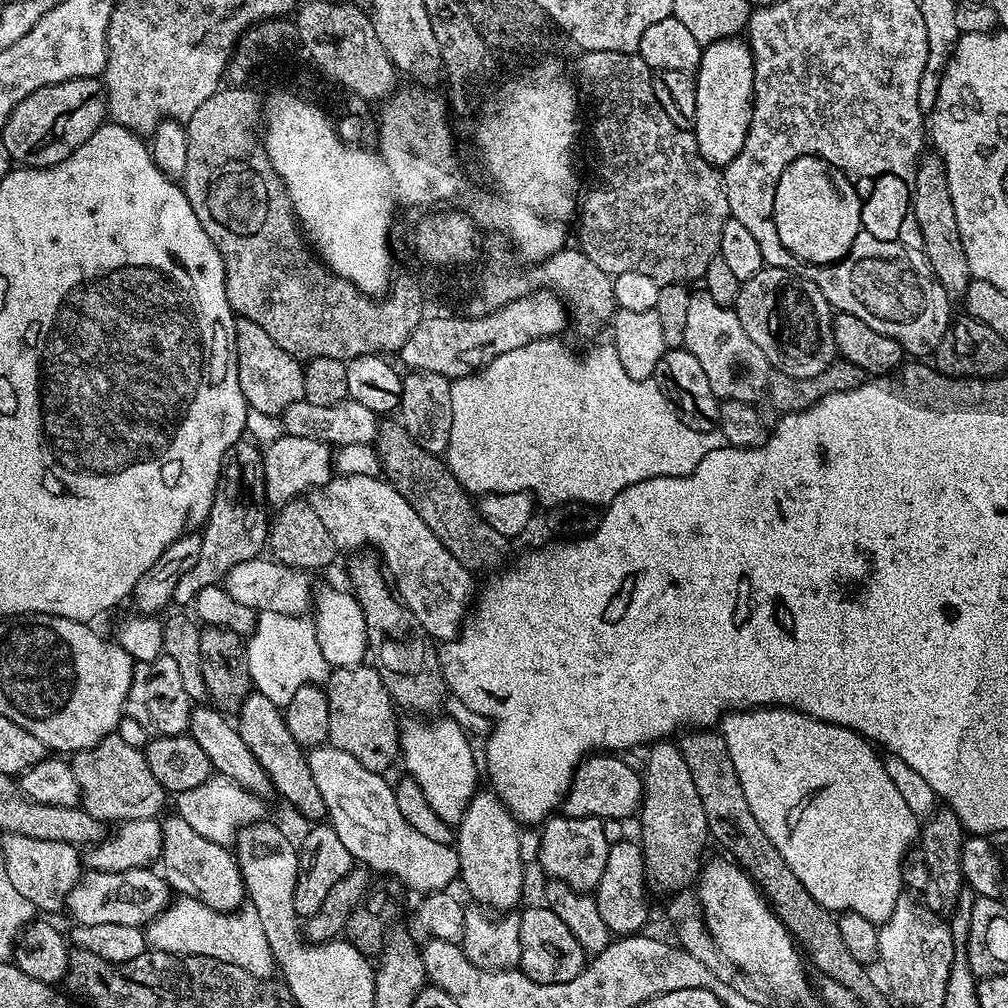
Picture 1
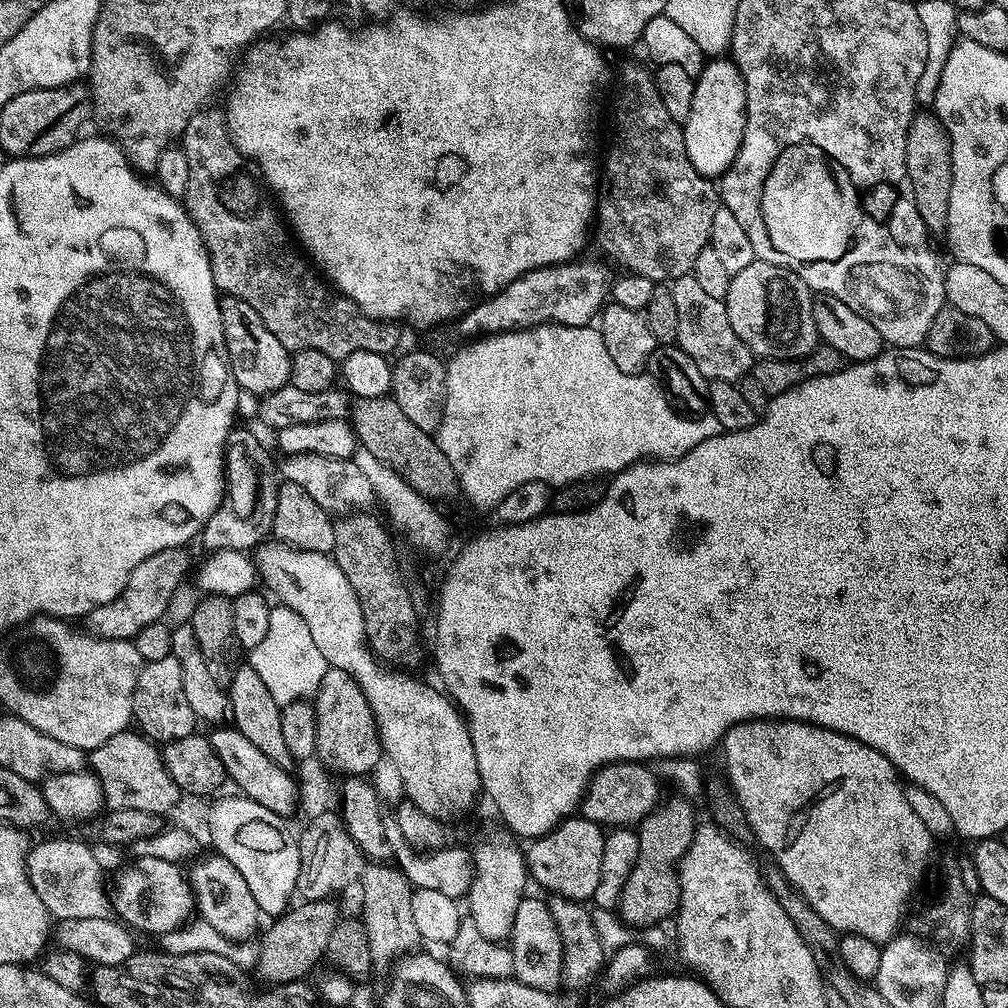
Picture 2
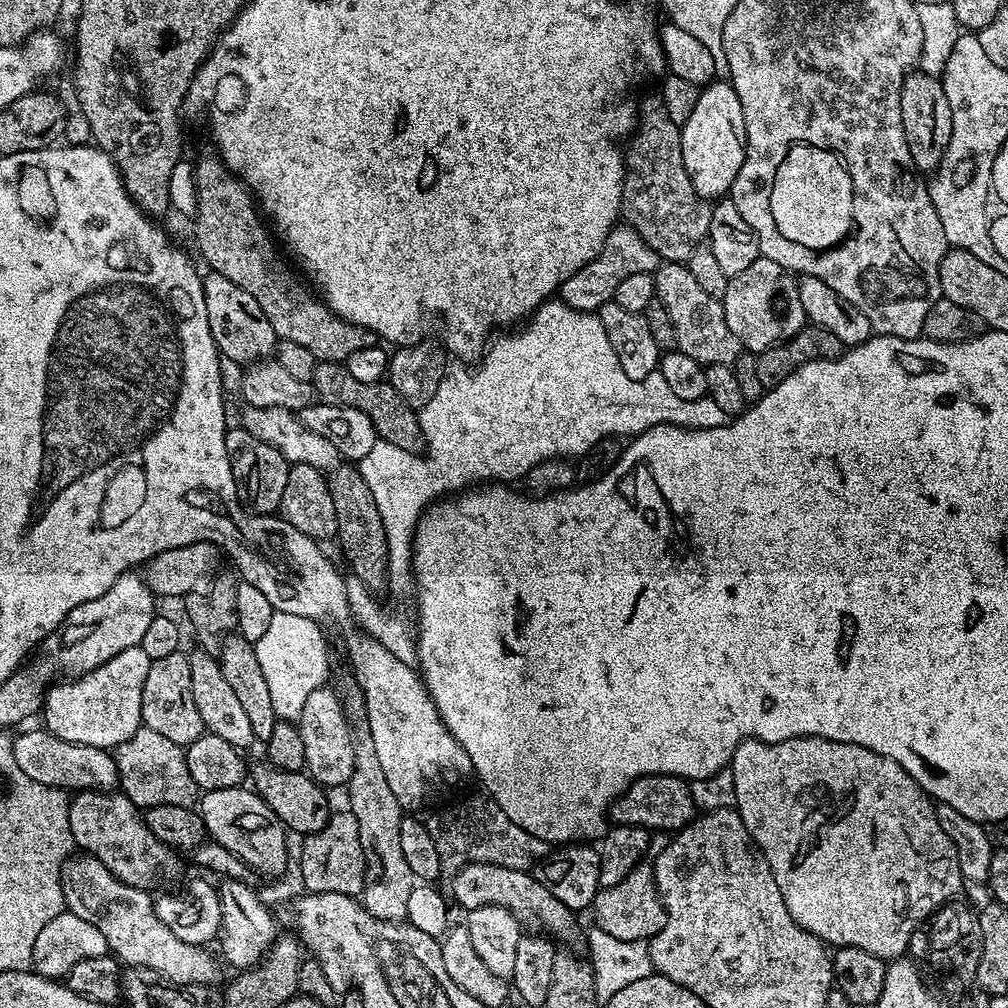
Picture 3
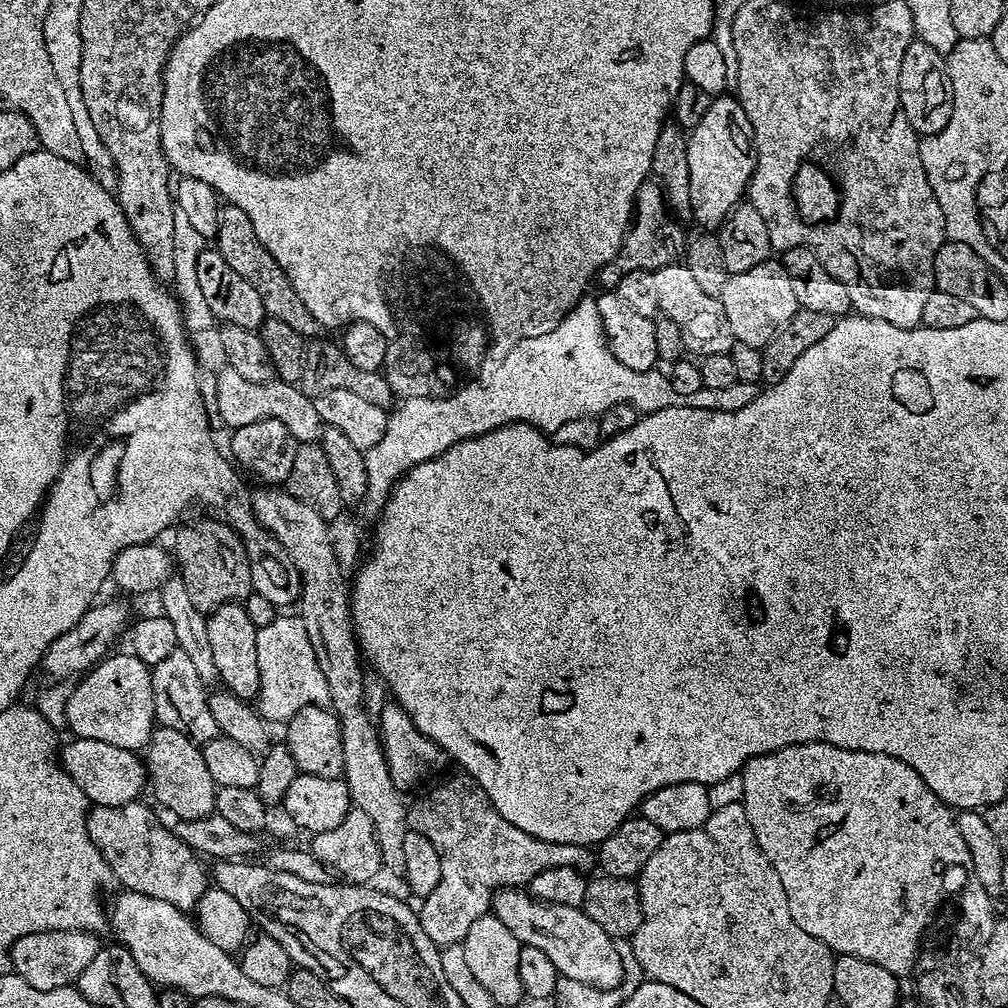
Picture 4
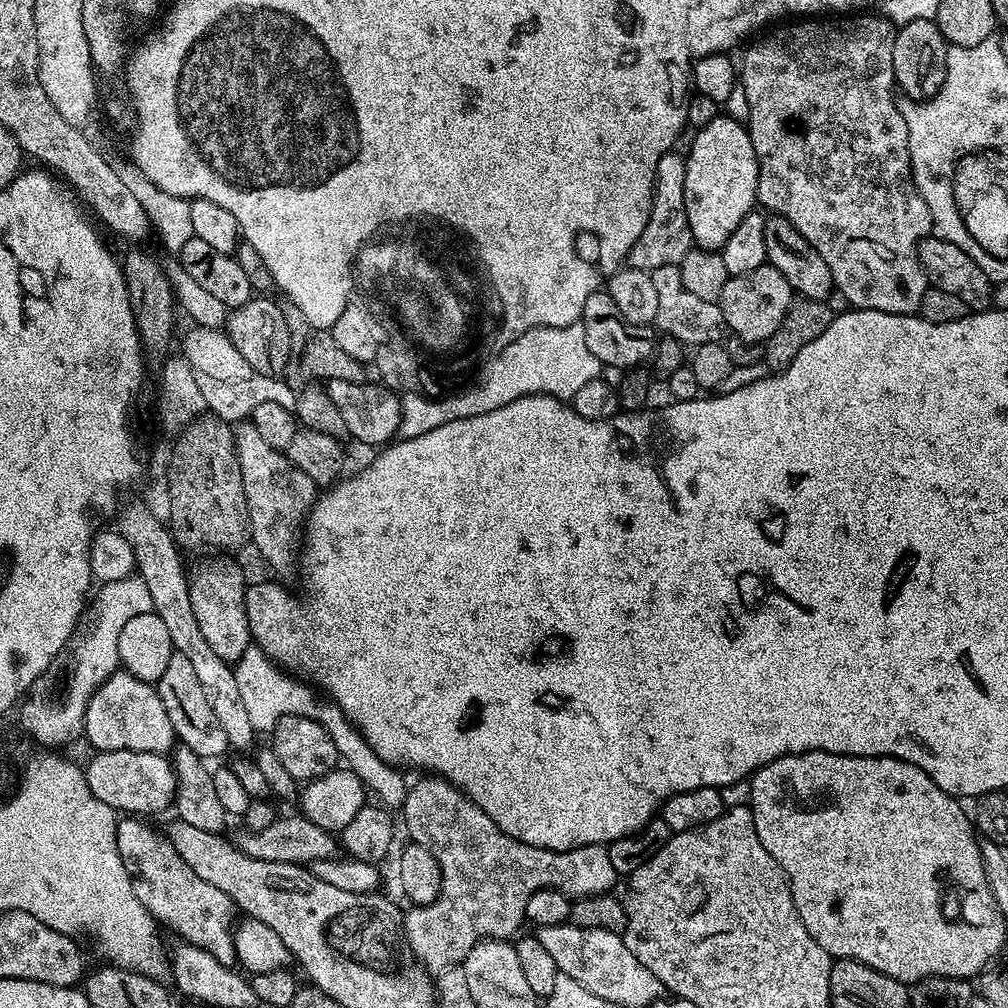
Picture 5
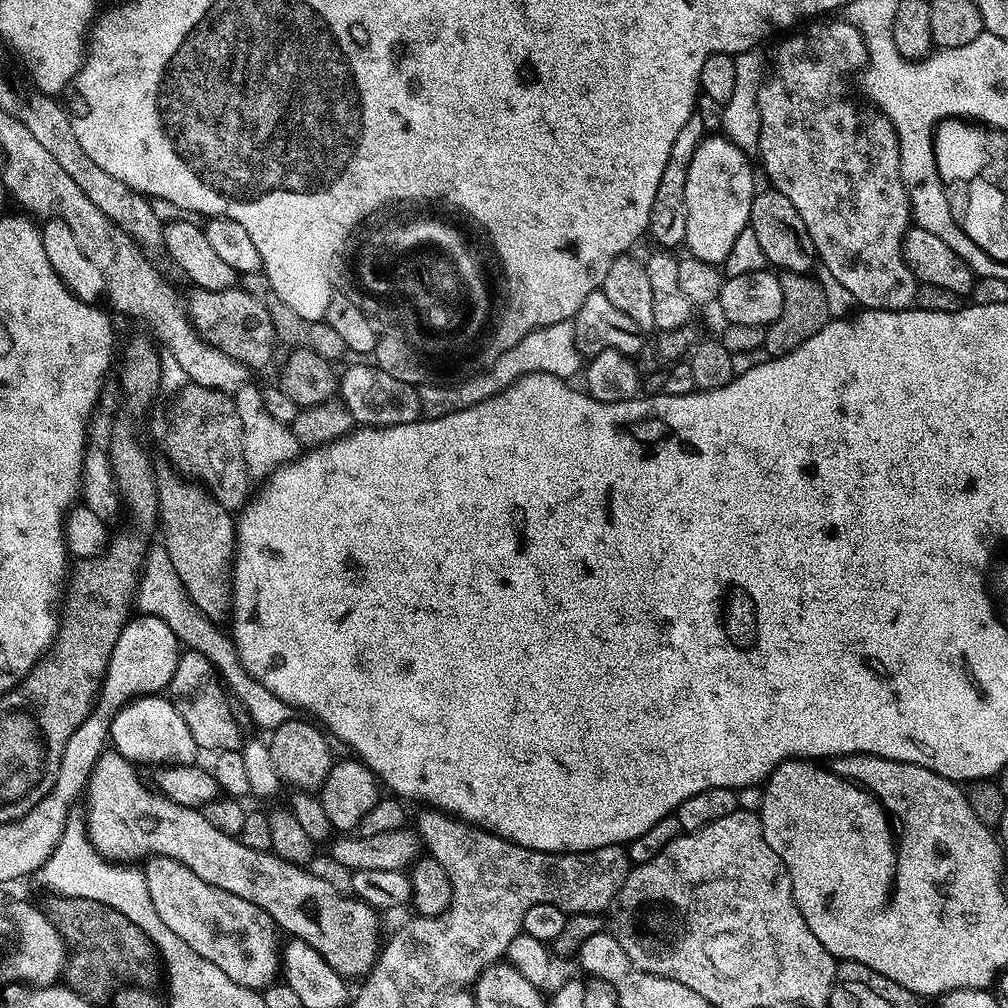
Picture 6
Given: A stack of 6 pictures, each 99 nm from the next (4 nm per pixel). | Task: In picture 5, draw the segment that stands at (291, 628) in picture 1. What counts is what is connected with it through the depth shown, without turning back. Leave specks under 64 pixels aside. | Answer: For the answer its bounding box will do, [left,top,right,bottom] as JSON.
[232,642,409,810]

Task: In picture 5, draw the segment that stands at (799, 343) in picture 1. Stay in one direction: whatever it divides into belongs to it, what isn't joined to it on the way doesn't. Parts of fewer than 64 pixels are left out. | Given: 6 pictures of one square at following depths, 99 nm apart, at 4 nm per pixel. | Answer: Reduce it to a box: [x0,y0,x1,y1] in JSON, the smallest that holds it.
[718,262,793,345]

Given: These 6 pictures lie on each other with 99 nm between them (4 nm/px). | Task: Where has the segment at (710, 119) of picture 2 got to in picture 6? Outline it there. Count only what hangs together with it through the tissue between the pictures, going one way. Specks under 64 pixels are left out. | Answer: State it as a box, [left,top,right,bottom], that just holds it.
[683,134,758,265]

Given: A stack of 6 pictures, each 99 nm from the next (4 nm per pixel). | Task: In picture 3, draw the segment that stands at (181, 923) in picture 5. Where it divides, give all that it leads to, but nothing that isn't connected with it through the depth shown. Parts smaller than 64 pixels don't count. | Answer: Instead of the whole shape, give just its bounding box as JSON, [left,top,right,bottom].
[68,790,180,889]

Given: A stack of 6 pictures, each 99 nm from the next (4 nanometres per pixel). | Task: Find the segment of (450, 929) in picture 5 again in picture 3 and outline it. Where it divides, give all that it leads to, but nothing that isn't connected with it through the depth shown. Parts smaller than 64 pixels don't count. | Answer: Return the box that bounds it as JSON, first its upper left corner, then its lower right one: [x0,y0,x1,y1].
[426,795,550,874]

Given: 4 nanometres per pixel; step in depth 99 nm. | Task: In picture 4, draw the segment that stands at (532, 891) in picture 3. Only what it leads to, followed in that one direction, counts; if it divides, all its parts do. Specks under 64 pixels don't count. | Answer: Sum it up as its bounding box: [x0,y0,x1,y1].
[491,888,622,988]

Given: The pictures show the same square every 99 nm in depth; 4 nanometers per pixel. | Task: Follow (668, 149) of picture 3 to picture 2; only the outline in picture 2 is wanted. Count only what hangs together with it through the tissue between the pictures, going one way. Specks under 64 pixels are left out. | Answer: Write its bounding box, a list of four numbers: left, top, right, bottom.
[594,64,718,282]

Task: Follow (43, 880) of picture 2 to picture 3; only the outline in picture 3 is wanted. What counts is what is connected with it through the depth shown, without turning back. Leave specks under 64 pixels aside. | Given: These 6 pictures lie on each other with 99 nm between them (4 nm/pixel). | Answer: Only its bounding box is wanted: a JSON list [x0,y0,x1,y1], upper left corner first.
[60,854,221,986]

